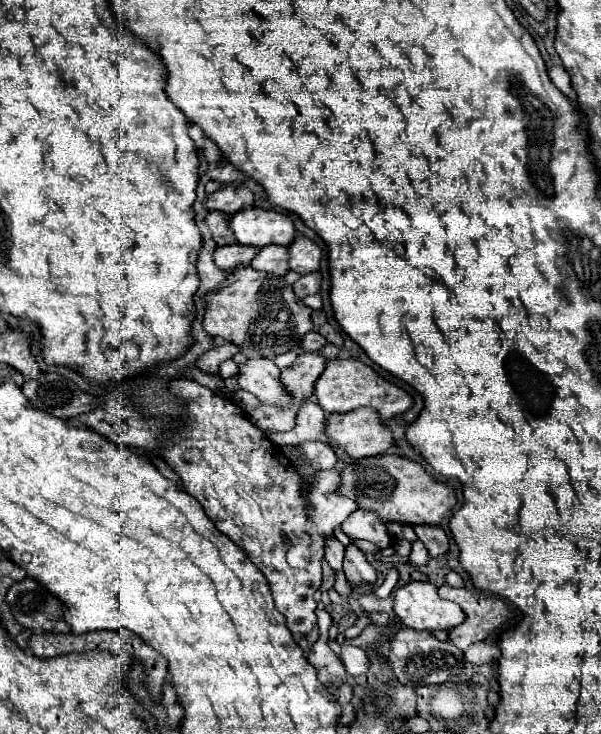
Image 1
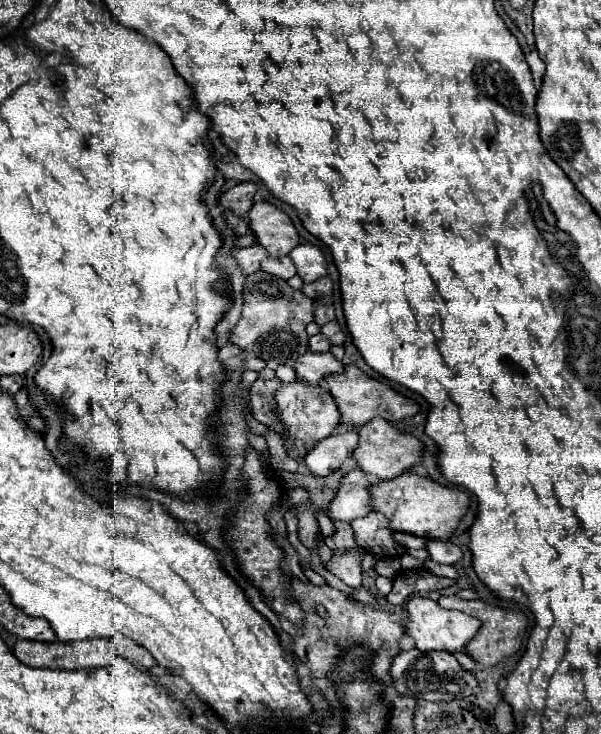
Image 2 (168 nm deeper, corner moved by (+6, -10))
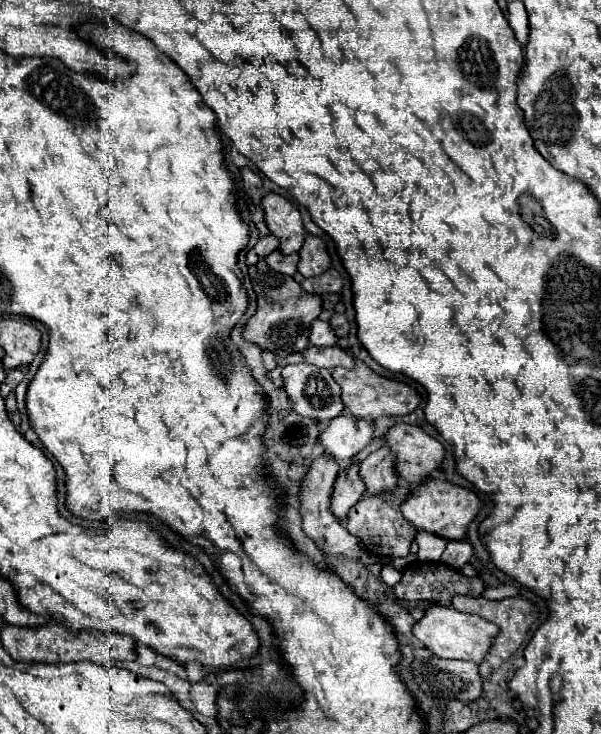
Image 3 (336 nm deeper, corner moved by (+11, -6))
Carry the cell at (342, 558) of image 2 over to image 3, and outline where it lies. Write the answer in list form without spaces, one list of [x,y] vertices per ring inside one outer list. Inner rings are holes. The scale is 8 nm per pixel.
[[[324,456],[316,458],[304,476],[300,484],[300,514],[302,514],[302,530],[306,536],[314,540],[318,550],[322,550],[326,556],[356,560],[364,552],[364,544],[360,538],[352,536],[344,526],[336,524],[334,516],[328,512],[328,498],[332,494],[332,486],[336,484],[336,478],[340,474],[340,464],[336,460],[324,460]]]

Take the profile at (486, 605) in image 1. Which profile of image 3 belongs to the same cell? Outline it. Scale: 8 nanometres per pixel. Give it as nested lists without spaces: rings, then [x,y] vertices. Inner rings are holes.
[[[454,596],[454,598],[452,598],[452,606],[454,606],[458,612],[478,614],[478,616],[482,616],[482,618],[494,622],[494,624],[500,628],[498,636],[494,638],[494,642],[492,642],[492,646],[490,646],[490,654],[500,656],[500,658],[504,658],[504,660],[510,658],[510,656],[520,648],[520,644],[524,642],[526,632],[530,630],[532,622],[538,618],[536,606],[534,606],[532,602],[528,602],[526,598],[520,598],[520,596],[516,596],[516,598],[504,598],[504,600],[488,600],[488,598],[482,598],[482,596],[478,596],[478,598],[474,598],[474,596]]]

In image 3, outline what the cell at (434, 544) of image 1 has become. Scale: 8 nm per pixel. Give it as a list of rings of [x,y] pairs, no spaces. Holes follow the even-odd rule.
[[[450,540],[440,560],[458,570],[470,560],[470,556],[472,556],[472,546],[466,540]]]

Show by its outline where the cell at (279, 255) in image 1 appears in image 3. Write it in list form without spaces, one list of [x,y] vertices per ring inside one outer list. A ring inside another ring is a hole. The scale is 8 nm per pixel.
[[[274,250],[272,254],[266,256],[266,264],[268,264],[270,268],[274,268],[276,272],[282,272],[282,274],[288,274],[288,276],[292,276],[292,274],[296,272],[298,260],[300,260],[298,254],[290,254],[290,256],[286,256],[286,254],[278,252],[278,250]]]

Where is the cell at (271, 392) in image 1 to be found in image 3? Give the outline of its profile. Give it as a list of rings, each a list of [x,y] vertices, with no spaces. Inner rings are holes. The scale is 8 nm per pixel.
[[[296,364],[296,366],[284,366],[282,370],[282,380],[284,380],[284,390],[290,400],[292,412],[304,416],[304,418],[314,418],[318,422],[332,420],[342,414],[344,406],[340,402],[340,386],[332,380],[330,370],[316,368],[312,364]]]

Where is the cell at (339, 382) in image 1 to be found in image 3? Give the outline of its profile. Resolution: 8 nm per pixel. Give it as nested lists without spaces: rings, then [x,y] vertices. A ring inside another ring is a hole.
[[[356,362],[356,366],[352,370],[336,368],[332,372],[332,378],[342,388],[344,408],[348,410],[348,414],[352,414],[354,418],[360,418],[360,420],[376,420],[380,416],[404,416],[404,414],[414,412],[416,406],[420,404],[416,390],[412,390],[404,382],[396,382],[390,378],[378,376],[364,362]]]

